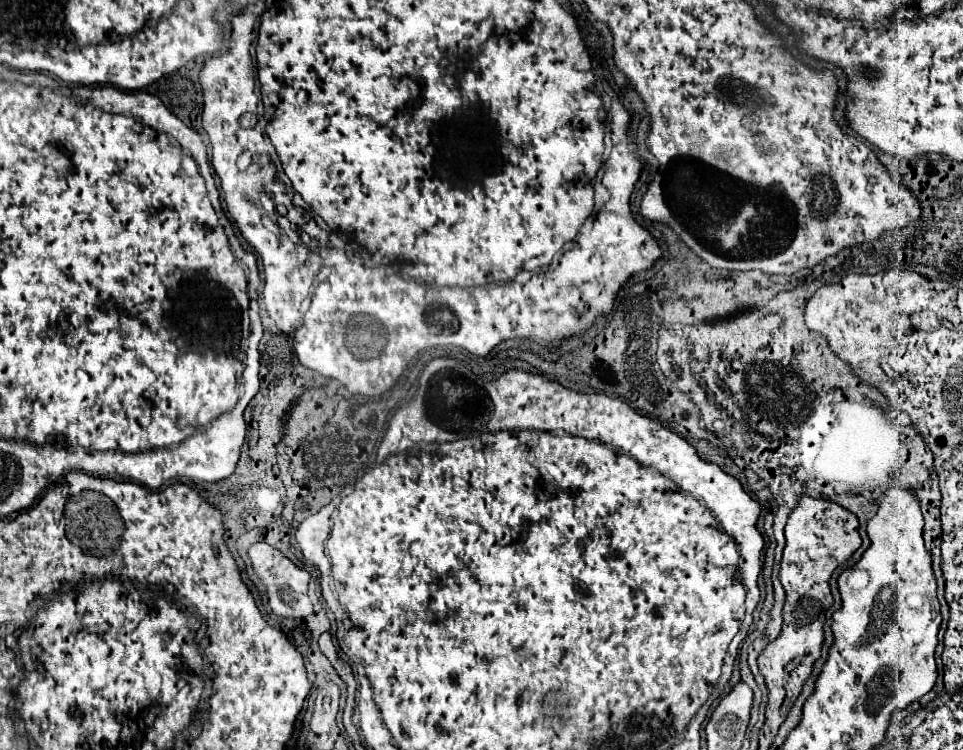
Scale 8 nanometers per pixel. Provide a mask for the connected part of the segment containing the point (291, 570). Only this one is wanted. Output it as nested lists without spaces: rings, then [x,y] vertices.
[[[257,542],[249,548],[249,558],[253,562],[255,572],[259,574],[259,578],[263,580],[267,594],[269,594],[269,606],[277,616],[283,618],[307,618],[313,612],[311,600],[307,596],[307,584],[309,584],[309,572],[295,566],[287,556],[283,556],[277,548],[265,544],[265,542]]]

